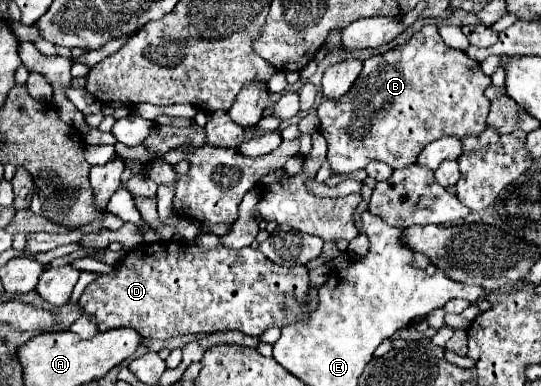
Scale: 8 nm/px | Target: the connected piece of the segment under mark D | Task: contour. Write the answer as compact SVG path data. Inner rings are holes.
M178 241L142 243L118 263L114 273L90 283L80 295L80 305L84 313L96 317L98 331L130 327L138 331L142 344L226 329L258 337L268 325L282 327L308 315L300 305L310 287L306 273L302 265L276 265L252 247L202 251Z

